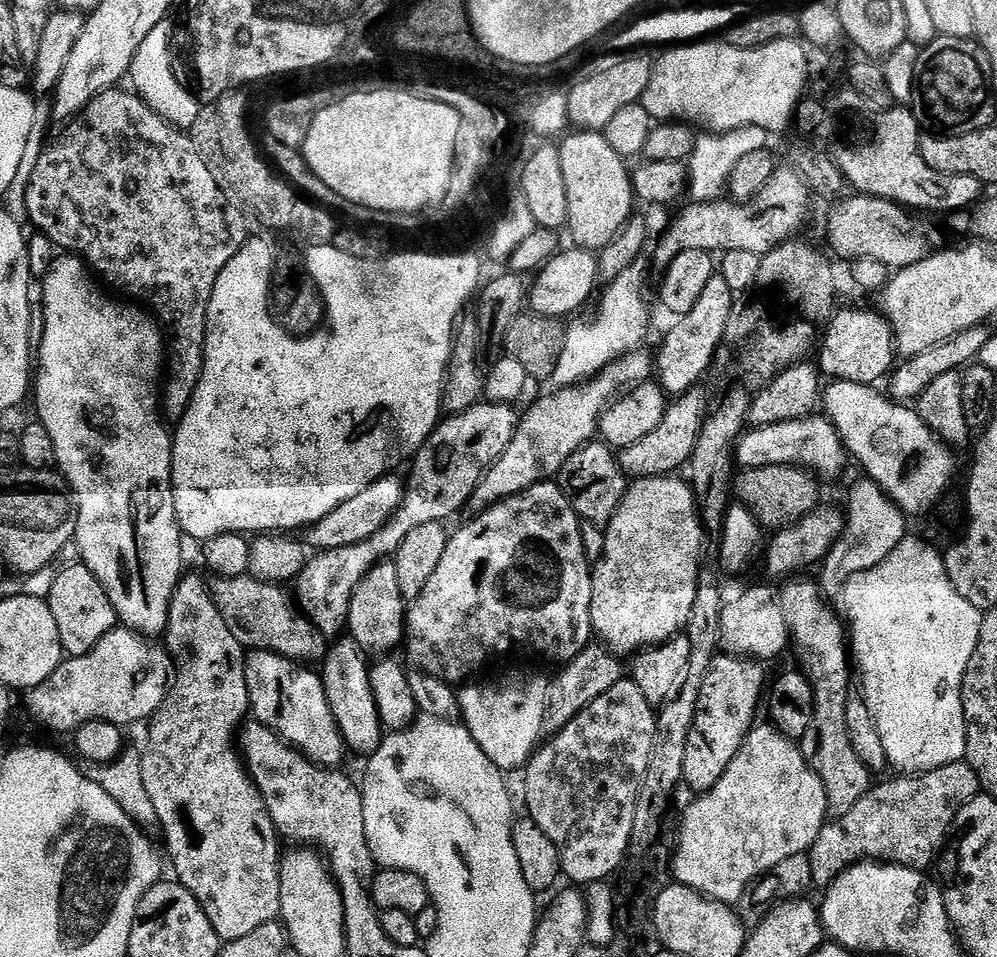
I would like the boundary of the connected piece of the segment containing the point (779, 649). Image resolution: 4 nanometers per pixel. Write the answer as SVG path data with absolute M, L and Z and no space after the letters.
M746 587L744 595L735 603L724 604L720 616L720 645L729 656L743 656L757 662L769 662L775 656L784 652L784 647L790 644L790 633L786 626L786 618L782 614L779 595L768 588Z

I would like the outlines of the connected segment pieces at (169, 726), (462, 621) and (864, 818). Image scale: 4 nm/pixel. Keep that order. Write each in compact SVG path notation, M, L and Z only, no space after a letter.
M188 574L181 575L180 581L176 583L176 589L168 607L167 636L166 651L174 665L174 679L171 681L168 695L165 696L162 706L147 725L147 728L149 727L148 749L145 747L142 752L142 779L146 782L146 794L150 794L150 802L154 802L154 811L158 814L159 831L164 831L164 840L168 843L168 852L172 855L173 866L176 867L175 879L183 884L186 890L190 890L190 894L194 894L194 898L198 898L206 918L210 918L210 926L214 926L214 930L219 934L221 941L237 940L254 930L258 930L258 926L266 926L266 922L276 920L279 917L280 862L282 859L281 841L278 839L278 833L270 818L268 808L264 805L264 800L261 798L256 785L252 783L247 771L242 767L241 761L237 757L237 761L232 757L234 737L241 725L245 723L250 712L246 670L244 669L246 649L238 642L238 638L234 638L234 634L230 634L230 626L226 626L226 622L222 622L222 614L212 600L212 593L206 580L204 584L202 577L188 576Z
M541 482L520 493L519 496L511 496L508 500L493 504L491 508L485 508L483 512L473 515L471 518L473 520L469 524L462 525L457 532L453 531L449 535L448 545L442 553L442 562L438 562L438 567L434 569L430 582L426 582L426 587L422 589L422 594L418 599L407 605L404 640L406 648L408 644L408 652L412 655L413 662L416 663L413 665L419 671L430 674L439 680L447 680L449 684L456 686L467 681L471 677L468 676L471 672L478 671L487 662L491 652L508 652L512 648L512 640L514 643L520 644L527 636L528 644L534 651L541 652L542 655L549 656L552 660L567 662L574 659L581 650L588 647L594 636L592 611L590 610L593 565L586 558L582 546L582 530L580 529L582 521L570 506L568 499L560 493L559 483Z
M967 762L947 764L935 768L932 772L919 774L900 774L897 780L888 780L885 784L877 783L869 788L868 793L858 802L854 802L854 810L846 814L829 819L818 834L812 851L807 853L812 867L813 885L827 886L840 875L846 868L864 861L887 862L898 864L902 868L928 870L940 843L949 839L953 831L953 824L960 807L969 804L981 791L978 774Z

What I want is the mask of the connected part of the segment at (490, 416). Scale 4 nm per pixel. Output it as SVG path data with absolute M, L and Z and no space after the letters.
M481 402L470 410L457 412L441 419L430 438L410 461L412 473L406 476L404 500L400 509L366 542L346 546L329 552L317 551L307 561L294 581L294 599L301 612L325 638L336 638L345 631L350 610L350 598L358 582L380 561L395 557L398 546L414 530L426 522L448 522L455 512L460 512L471 501L480 479L492 465L502 458L506 446L516 433L518 412L511 403Z

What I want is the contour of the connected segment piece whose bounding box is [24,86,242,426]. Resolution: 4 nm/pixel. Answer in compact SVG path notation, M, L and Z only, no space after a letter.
M117 86L98 93L69 123L73 124L53 144L49 143L45 147L44 153L38 158L38 166L34 166L34 174L30 174L30 182L26 186L24 211L27 219L32 219L32 224L36 227L33 229L37 233L50 238L57 249L79 256L101 281L104 279L106 283L121 288L126 295L133 296L133 298L128 297L133 301L141 300L136 302L143 305L158 321L166 341L166 379L162 384L162 416L169 425L175 426L186 414L204 369L204 339L208 333L208 307L210 294L214 294L214 282L218 282L218 274L222 274L226 262L230 262L240 248L242 235L240 236L239 226L228 221L228 208L224 205L226 194L218 186L214 174L210 174L206 162L196 150L191 135L167 124L150 105L145 104L136 95L135 91L123 92L122 89L123 87Z

